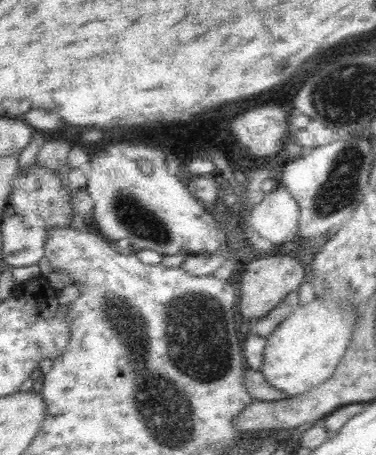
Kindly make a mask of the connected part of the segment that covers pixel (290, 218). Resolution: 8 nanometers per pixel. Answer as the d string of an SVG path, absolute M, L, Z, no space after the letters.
M280 183L260 204L251 209L250 225L274 245L290 240L297 231L300 207L292 193Z

